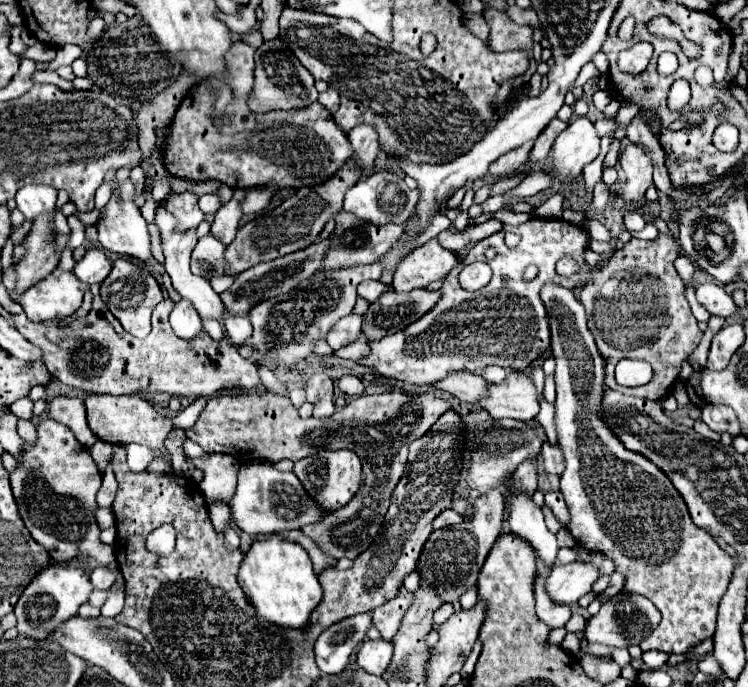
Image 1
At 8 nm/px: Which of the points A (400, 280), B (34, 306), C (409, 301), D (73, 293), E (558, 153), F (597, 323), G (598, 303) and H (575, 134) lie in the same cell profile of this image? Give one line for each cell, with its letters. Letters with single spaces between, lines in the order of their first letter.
A
B D
C
E H
F G

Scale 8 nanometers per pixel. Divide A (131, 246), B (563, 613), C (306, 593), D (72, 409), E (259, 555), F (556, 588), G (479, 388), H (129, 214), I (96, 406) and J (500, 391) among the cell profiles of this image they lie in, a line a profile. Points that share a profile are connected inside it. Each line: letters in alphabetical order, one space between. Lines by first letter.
A H
B
C E
D
F
G
I
J

